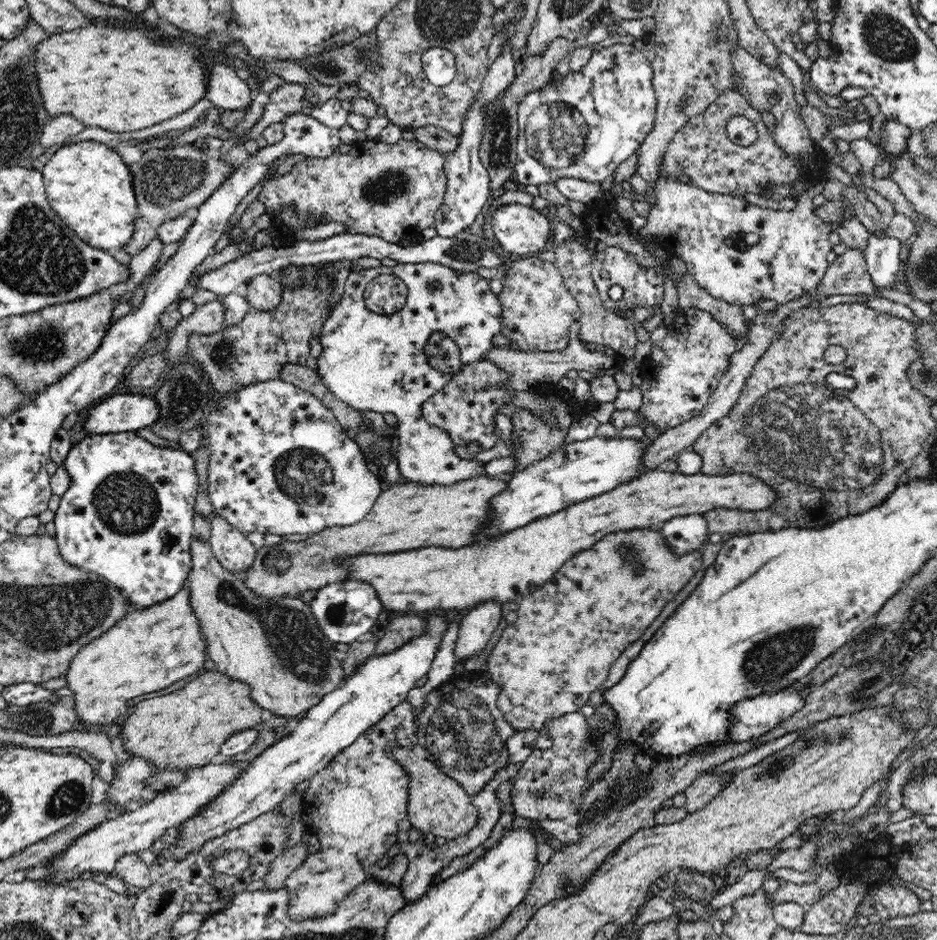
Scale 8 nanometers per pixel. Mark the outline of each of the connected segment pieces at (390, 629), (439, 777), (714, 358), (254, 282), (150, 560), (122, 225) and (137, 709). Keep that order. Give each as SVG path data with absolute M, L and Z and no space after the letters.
M413 614L395 617L392 622L381 627L382 638L377 642L374 654L386 655L394 652L410 640L426 634L426 623L420 617Z
M392 748L390 757L408 775L407 818L414 827L430 837L442 836L451 841L470 832L477 825L478 811L472 796L468 796L460 784L446 776L432 761L428 758L419 760L409 748Z
M694 307L679 308L672 323L667 326L664 339L653 344L643 368L642 406L638 412L612 412L610 424L619 429L636 426L640 424L638 418L644 416L656 428L667 431L699 416L720 378L728 370L732 354L742 350L746 343L746 337L732 336L710 313Z
M257 275L246 283L246 288L246 300L252 310L270 312L276 310L282 302L282 285L272 275Z
M137 431L87 434L72 445L61 465L68 471L69 487L53 516L53 537L62 560L102 576L119 588L131 612L144 611L180 592L192 570L190 542L194 532L195 494L200 490L191 453L154 446Z
M80 142L60 148L41 174L50 207L86 244L99 250L119 251L135 229L138 202L133 176L122 158L100 142Z
M206 668L200 676L188 682L182 690L176 690L166 696L158 696L139 701L134 706L134 712L126 718L122 726L122 738L125 740L124 752L140 759L150 761L155 768L184 770L198 768L204 764L215 762L220 757L224 741L231 735L246 729L254 729L262 722L260 708L250 696L250 687L240 681L230 679L213 668Z

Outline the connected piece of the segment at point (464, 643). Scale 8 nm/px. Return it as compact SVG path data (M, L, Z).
M487 600L469 609L468 614L460 620L458 628L454 648L456 664L464 663L469 657L474 657L489 646L505 607L503 602Z

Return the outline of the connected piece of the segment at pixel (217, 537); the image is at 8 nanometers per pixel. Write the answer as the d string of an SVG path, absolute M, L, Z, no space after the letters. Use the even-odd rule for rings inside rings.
M214 514L209 521L211 524L209 543L222 567L235 574L247 571L254 562L257 549L246 534L233 527L220 515Z

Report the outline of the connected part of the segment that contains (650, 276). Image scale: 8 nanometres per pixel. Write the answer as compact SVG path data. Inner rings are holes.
M606 247L604 250L597 252L593 257L591 276L594 283L596 283L602 303L609 310L628 309L633 311L639 306L660 308L663 297L664 277L658 275L652 268L640 267L634 257L624 252L621 248ZM614 284L618 284L623 288L622 298L616 301L608 297L608 289Z

